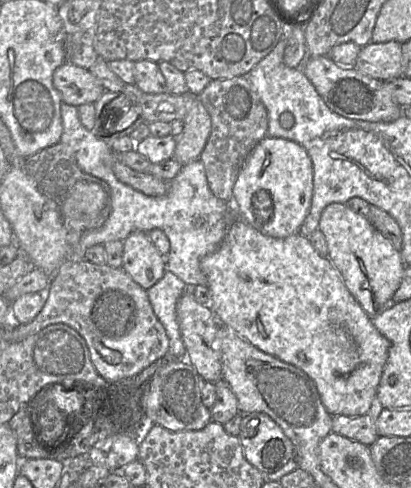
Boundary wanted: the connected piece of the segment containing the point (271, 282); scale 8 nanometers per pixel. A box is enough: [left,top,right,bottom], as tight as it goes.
[200,218,389,417]

